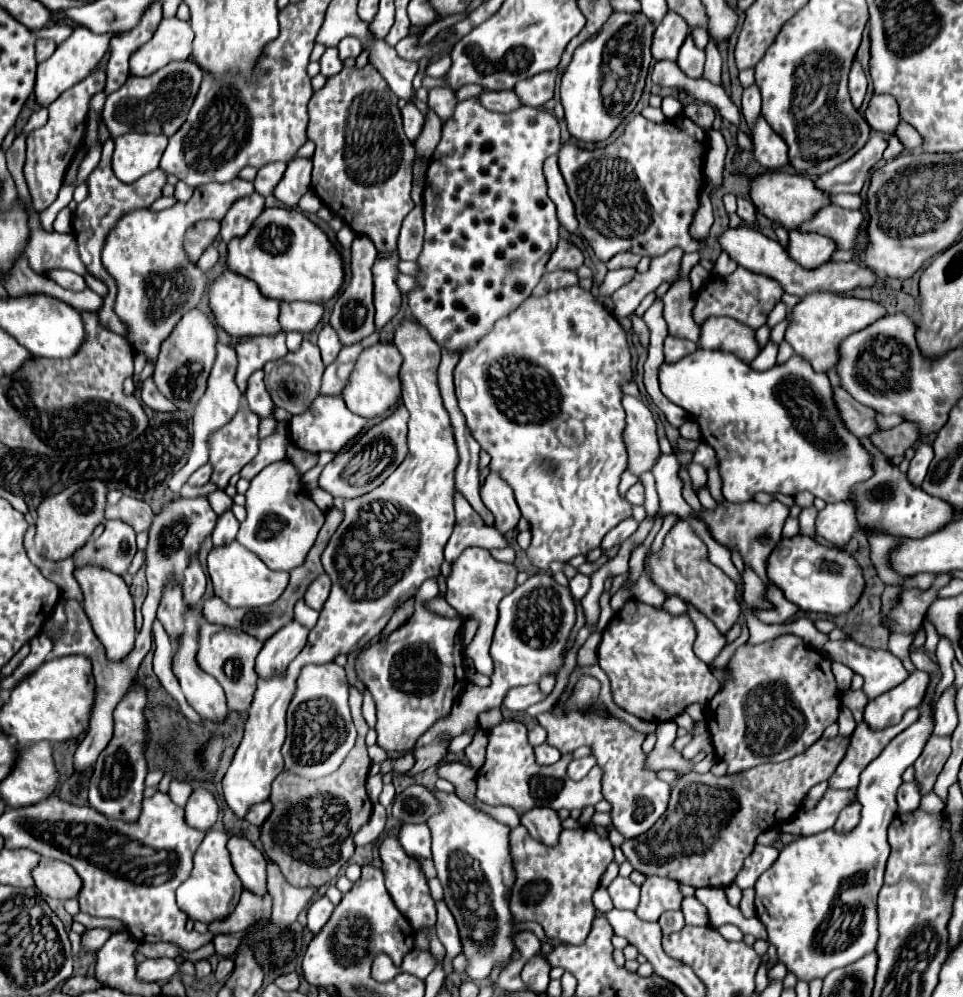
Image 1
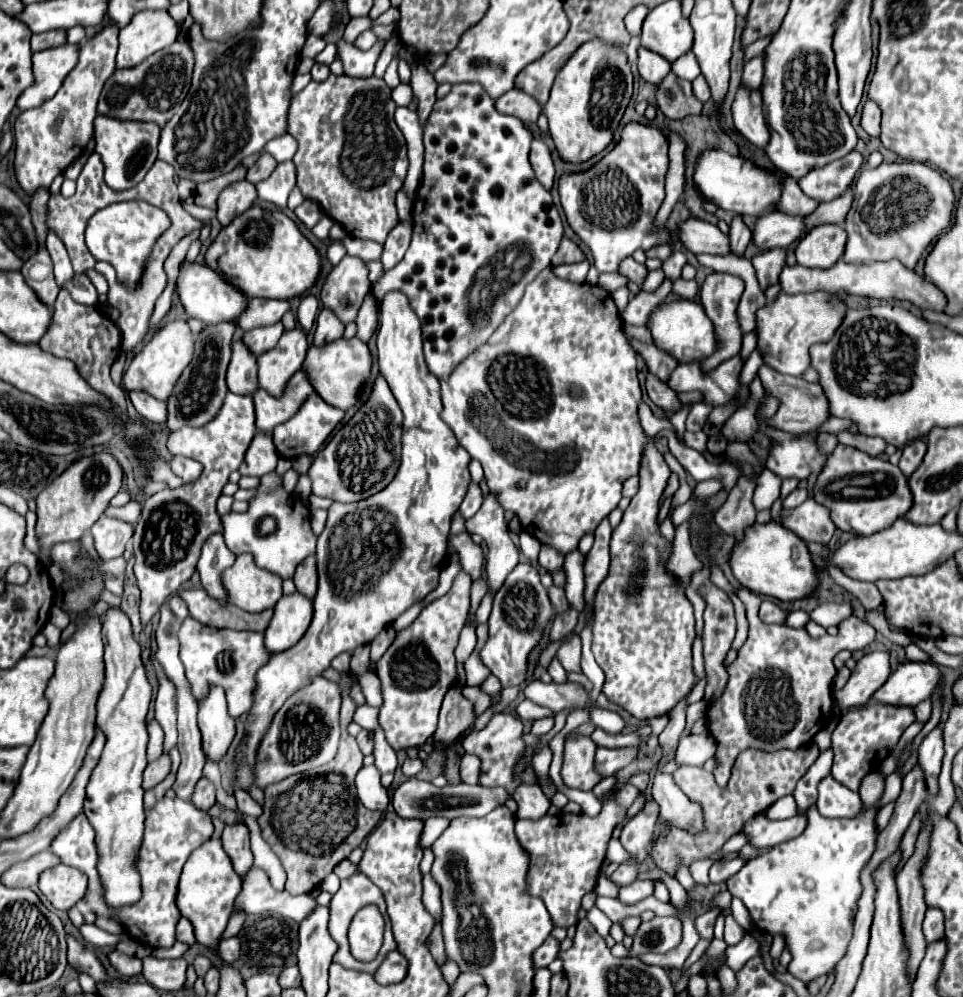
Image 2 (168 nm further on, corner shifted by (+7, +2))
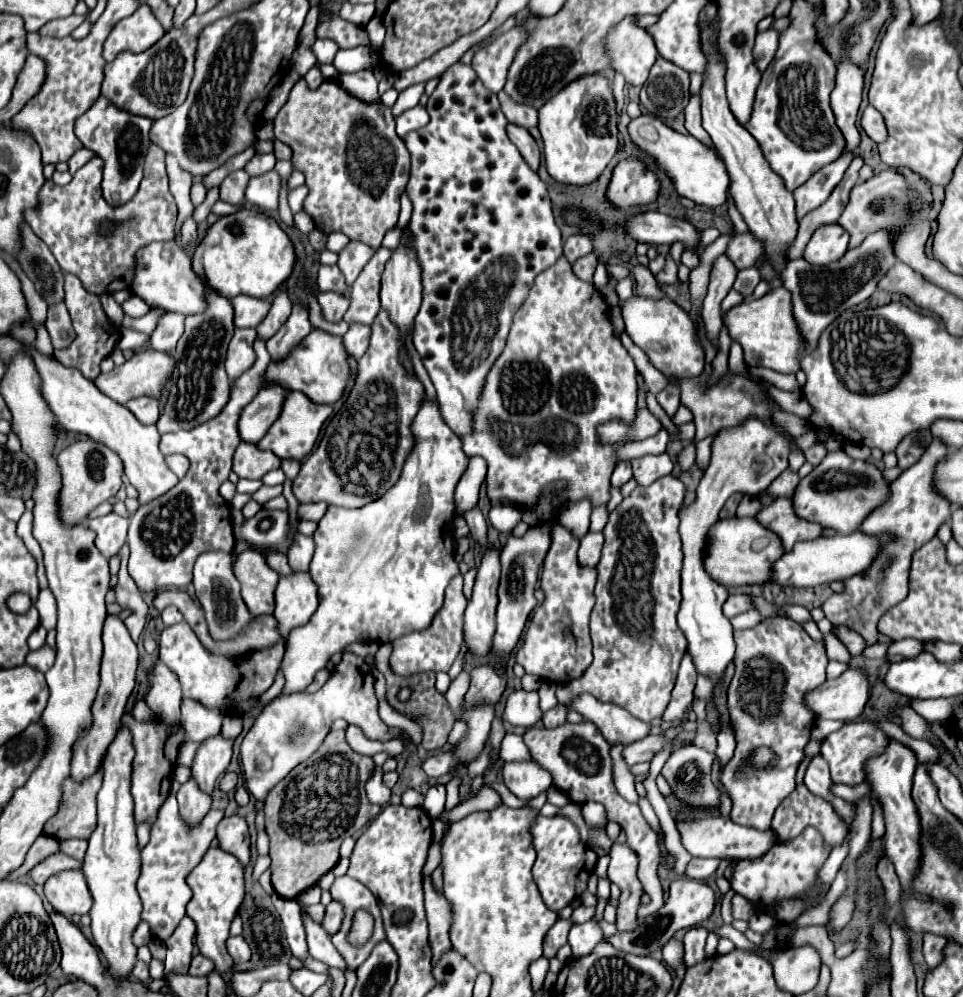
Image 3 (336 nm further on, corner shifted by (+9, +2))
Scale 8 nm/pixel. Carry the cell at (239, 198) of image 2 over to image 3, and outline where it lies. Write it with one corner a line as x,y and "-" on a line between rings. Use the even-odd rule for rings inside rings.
236,170
236,172
228,174
220,184
220,200
242,206
248,180
250,180
250,176
244,170

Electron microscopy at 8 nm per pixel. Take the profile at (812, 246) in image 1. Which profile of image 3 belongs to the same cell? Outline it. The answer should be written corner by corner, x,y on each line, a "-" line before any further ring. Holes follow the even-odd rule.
838,224
820,226
820,230
816,230
814,236
810,238
810,242
804,250
804,258
816,266
836,262
848,250
848,240
850,240
850,236
846,234
846,230
842,226
838,226

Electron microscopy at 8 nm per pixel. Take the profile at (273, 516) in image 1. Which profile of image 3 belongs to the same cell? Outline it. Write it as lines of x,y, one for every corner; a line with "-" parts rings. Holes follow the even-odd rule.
260,510
254,518
246,520
242,526
238,526
234,530
236,536
242,536
244,540
252,542
258,548
270,548
270,550
278,550
278,552
286,552
290,542
286,540
288,534
288,512
282,510

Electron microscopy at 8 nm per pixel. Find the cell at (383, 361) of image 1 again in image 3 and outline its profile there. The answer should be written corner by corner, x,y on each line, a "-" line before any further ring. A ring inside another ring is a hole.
314,328
304,338
304,342
300,342
300,346
296,346
296,350
288,354
288,358
282,358
280,362
270,362
264,374
264,386
268,386
268,382
280,384
280,386
286,386
288,390
298,390
306,394
316,404
334,404
342,396
348,384
350,368
346,358
348,358
348,352
344,350
344,344
338,336
332,336
324,330

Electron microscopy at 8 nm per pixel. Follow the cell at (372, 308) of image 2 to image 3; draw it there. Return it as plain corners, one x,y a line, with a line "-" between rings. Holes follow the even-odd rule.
356,324
356,326
350,326
350,330
342,336
342,342
344,342
344,348
348,350
348,354
352,358
362,358
368,350
368,342
370,342
370,328
364,326
364,324

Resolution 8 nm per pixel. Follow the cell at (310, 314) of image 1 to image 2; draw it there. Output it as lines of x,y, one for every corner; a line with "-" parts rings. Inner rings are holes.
250,298
248,310
238,320
238,326
248,332
252,328
270,326
274,322
280,322
286,312
290,312
292,306
288,300
266,300
266,298

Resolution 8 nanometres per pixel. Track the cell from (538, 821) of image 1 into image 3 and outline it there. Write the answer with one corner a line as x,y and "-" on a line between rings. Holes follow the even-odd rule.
536,760
506,762
502,768
502,778
506,788
518,798
534,798
552,786
548,770
544,770

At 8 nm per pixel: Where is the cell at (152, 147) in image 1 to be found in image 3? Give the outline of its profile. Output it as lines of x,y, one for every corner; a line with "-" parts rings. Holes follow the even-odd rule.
104,96
96,98
92,108
86,110
76,120
78,140
104,160
102,192
104,192
104,200
110,206
126,204
136,194
140,180
142,180
144,156
150,146
150,126
152,126
150,118
128,114
126,110
112,106
112,102
108,102
108,98
104,98

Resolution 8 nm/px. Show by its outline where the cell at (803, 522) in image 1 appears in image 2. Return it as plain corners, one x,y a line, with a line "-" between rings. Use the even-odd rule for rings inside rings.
794,490
794,492
782,502
782,508
784,508
784,510
792,510
794,506
800,506
806,498
808,498
806,490

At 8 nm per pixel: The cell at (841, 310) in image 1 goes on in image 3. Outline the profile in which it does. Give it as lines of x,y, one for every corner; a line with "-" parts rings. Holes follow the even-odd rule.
780,286
760,300
746,300
722,314
722,322
726,324
730,338
742,346
744,362
750,368
772,368
782,374
796,374
800,370
800,350
804,348
804,340
800,338
798,326
792,318
790,296
792,294

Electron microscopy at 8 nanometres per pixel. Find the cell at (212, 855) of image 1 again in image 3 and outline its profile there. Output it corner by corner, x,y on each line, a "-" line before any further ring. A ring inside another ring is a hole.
208,848
202,862
192,870
186,882
194,892
186,912
196,924
196,944
200,952
216,964
216,972
220,972
224,980
230,980
232,958
226,952
226,940
230,936
230,924
244,900
244,866
236,856
224,852
222,848

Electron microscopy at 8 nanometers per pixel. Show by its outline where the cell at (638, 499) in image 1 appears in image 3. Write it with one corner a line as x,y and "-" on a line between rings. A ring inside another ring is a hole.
618,462
616,470
612,472
612,486
624,486
632,478
632,464
630,462

